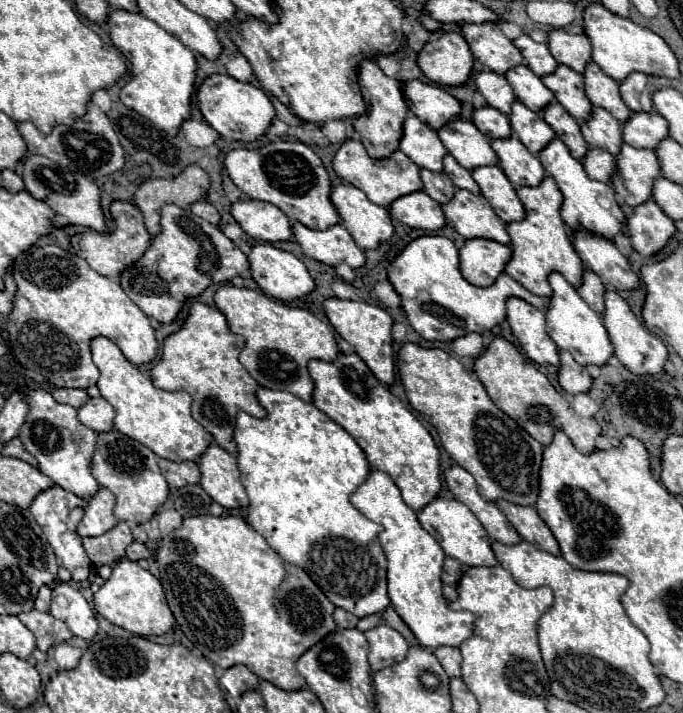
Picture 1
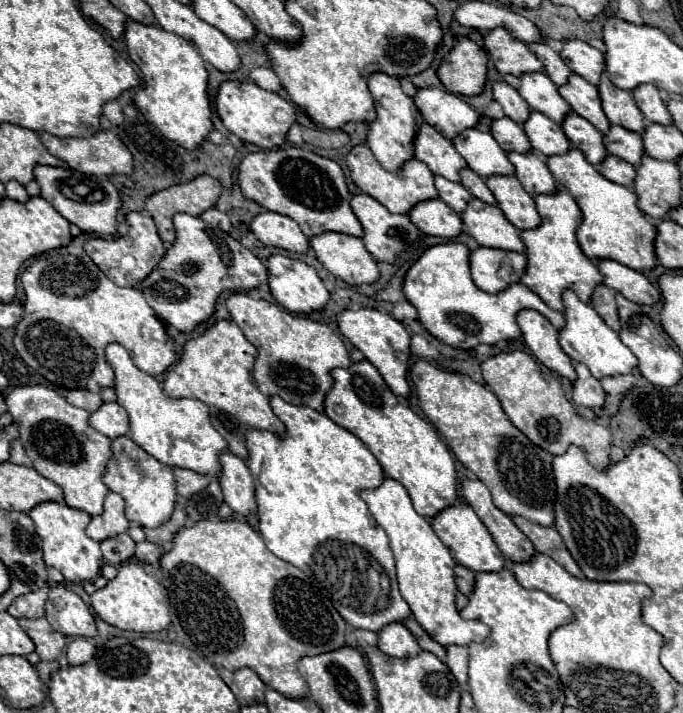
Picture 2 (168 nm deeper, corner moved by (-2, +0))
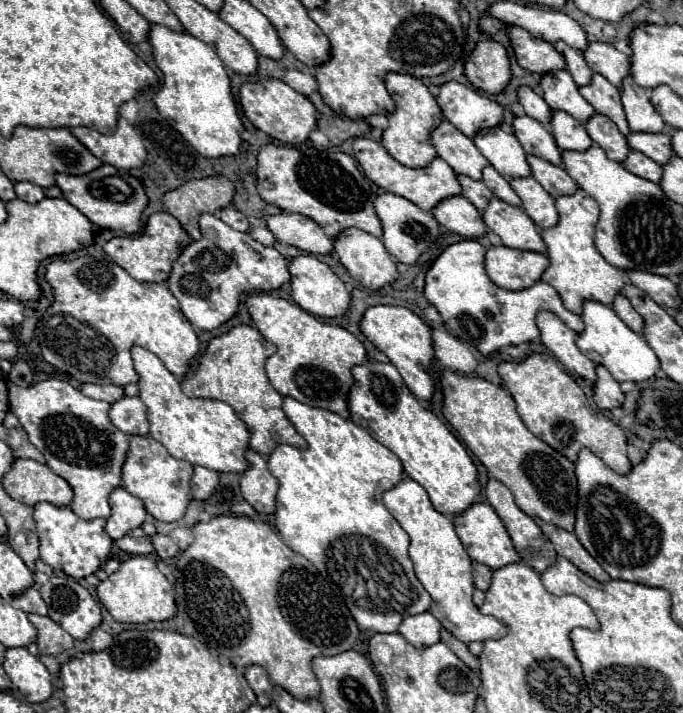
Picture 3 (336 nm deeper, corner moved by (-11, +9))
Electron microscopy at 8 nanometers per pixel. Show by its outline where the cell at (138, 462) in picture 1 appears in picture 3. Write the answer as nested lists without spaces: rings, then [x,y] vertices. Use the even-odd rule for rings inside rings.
[[[150,435],[130,437],[130,451],[126,455],[126,463],[122,467],[122,483],[124,489],[144,501],[146,511],[156,521],[178,521],[190,503],[190,479],[192,479],[192,465],[188,461],[174,459],[164,445],[160,445]]]

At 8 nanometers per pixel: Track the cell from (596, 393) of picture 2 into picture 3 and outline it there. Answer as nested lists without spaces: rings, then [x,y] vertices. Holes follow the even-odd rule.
[[[602,365],[596,367],[596,373],[598,373],[598,381],[594,385],[594,399],[596,399],[596,405],[602,409],[602,411],[612,411],[616,407],[622,407],[624,403],[624,393],[620,389],[620,383],[610,375],[610,371]]]

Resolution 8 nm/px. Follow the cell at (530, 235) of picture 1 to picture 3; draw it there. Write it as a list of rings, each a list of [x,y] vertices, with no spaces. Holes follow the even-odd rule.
[[[578,189],[574,195],[564,195],[556,199],[556,209],[560,215],[558,225],[546,229],[542,239],[548,247],[550,267],[544,271],[542,281],[552,285],[562,297],[568,311],[580,315],[584,301],[598,301],[604,305],[612,305],[614,297],[622,291],[626,277],[624,271],[612,267],[594,245],[594,225],[598,221],[600,209],[598,203]]]

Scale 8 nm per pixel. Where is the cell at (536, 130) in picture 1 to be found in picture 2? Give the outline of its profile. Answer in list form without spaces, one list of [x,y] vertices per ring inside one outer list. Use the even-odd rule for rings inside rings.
[[[531,112],[529,118],[523,122],[523,130],[533,146],[533,150],[543,152],[545,156],[565,154],[569,150],[569,142],[561,130],[561,126],[549,120],[541,112]]]

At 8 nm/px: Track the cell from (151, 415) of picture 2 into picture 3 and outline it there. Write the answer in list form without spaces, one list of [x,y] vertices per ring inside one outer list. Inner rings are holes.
[[[132,347],[132,359],[134,369],[140,375],[140,399],[148,407],[150,437],[162,443],[172,457],[208,467],[218,473],[244,473],[250,467],[244,457],[250,443],[248,425],[228,403],[186,397],[180,389],[180,379],[164,367],[160,357],[142,347]]]

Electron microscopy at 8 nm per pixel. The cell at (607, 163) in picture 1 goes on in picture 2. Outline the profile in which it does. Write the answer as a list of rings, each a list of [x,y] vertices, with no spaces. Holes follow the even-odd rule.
[[[607,154],[601,164],[597,164],[597,170],[603,178],[623,184],[627,188],[633,184],[633,178],[635,178],[635,166],[631,166],[629,162],[621,160],[617,156],[611,156],[611,154]]]

